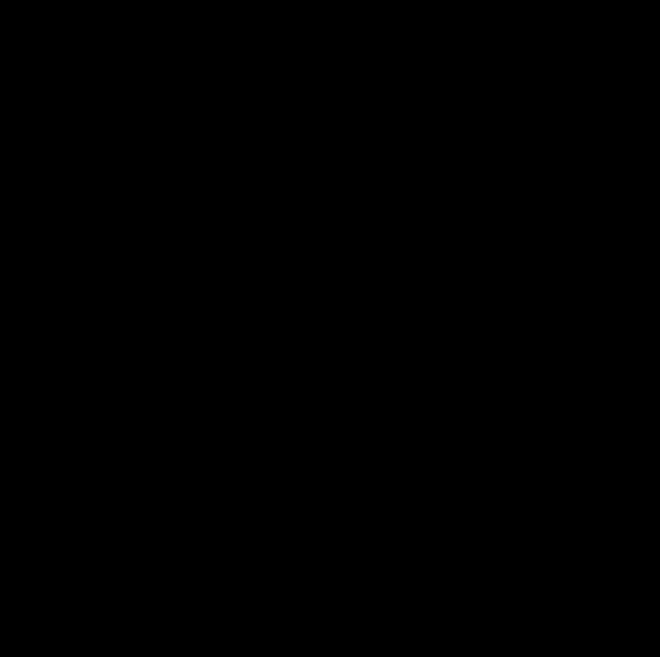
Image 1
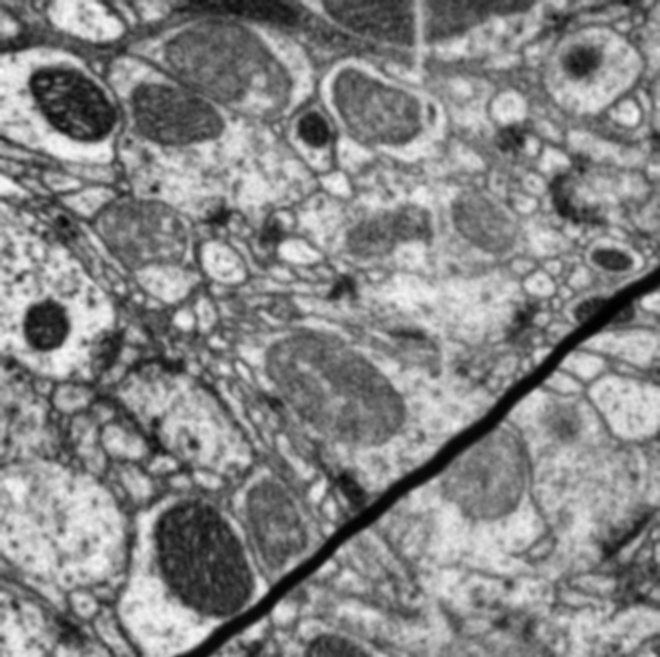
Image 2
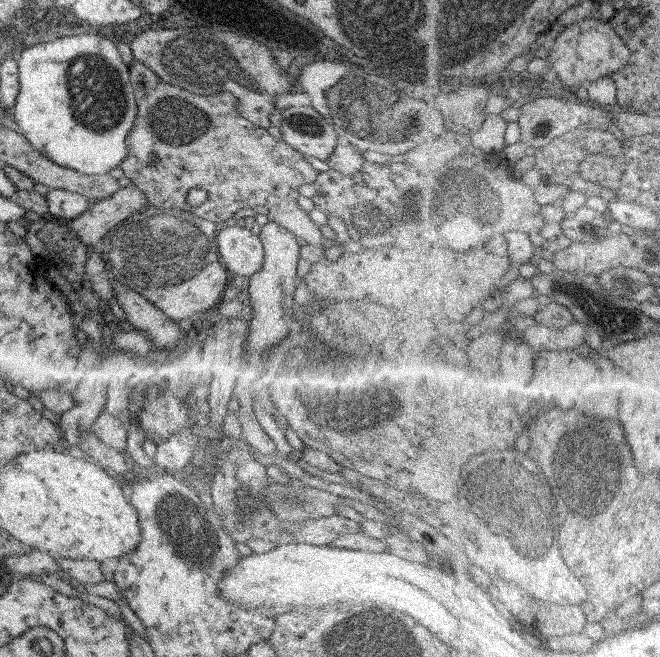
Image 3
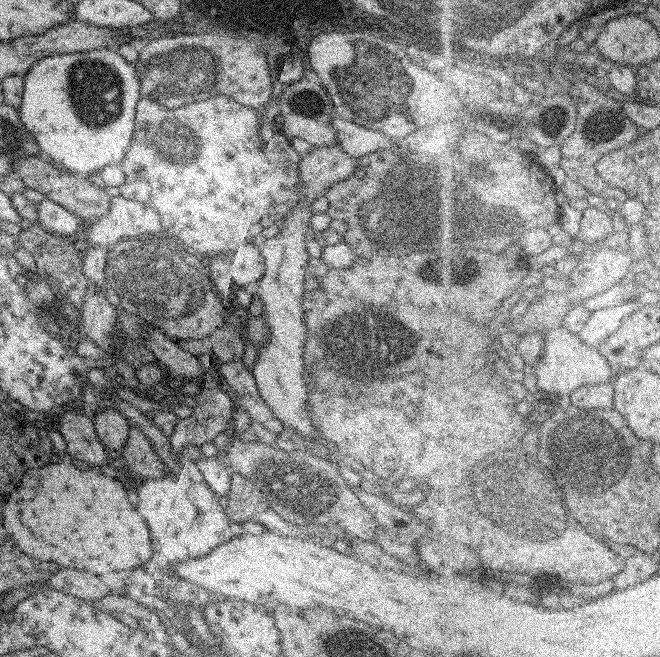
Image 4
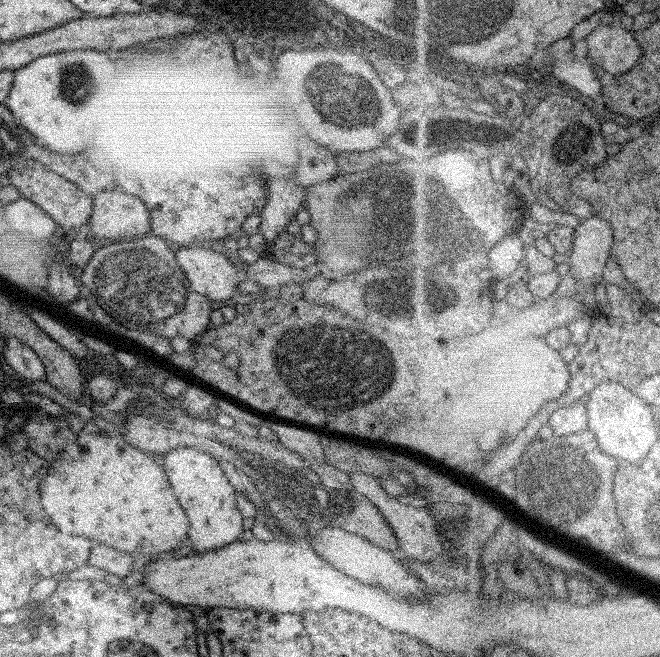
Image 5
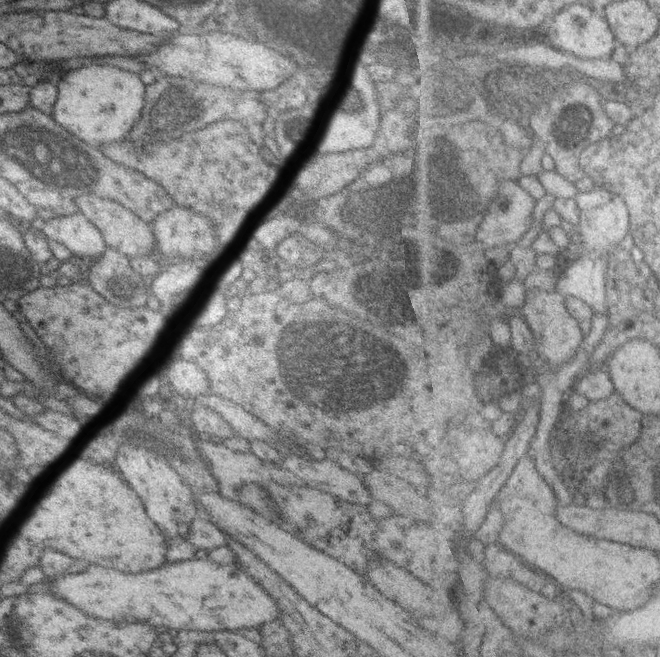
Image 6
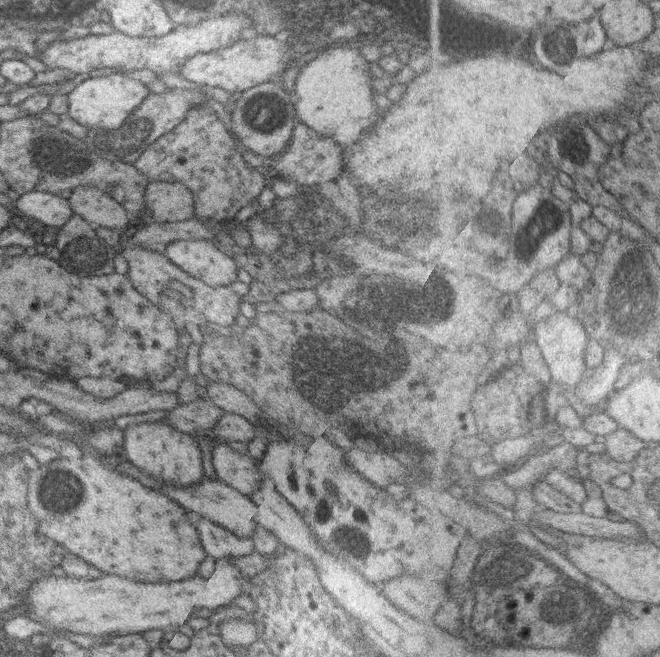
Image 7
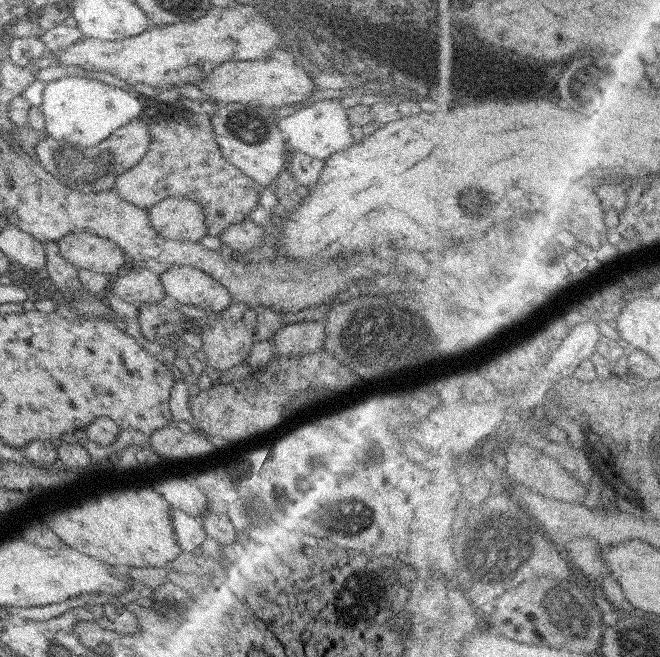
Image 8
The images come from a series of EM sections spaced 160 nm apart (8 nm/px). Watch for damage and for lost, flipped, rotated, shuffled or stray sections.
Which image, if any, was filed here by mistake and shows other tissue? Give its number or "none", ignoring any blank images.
none

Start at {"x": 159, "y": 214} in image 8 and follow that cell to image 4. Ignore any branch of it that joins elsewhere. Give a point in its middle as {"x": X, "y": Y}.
{"x": 127, "y": 219}

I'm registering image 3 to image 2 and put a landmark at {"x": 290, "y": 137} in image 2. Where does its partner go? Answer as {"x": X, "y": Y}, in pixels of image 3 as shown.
{"x": 293, "y": 134}

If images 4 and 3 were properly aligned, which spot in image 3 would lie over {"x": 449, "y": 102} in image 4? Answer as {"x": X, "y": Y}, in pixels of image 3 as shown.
{"x": 432, "y": 123}

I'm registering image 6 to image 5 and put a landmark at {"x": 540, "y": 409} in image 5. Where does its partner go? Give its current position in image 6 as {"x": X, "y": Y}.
{"x": 561, "y": 377}

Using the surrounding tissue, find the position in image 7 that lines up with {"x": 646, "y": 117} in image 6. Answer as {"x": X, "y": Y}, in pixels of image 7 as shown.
{"x": 646, "y": 126}

